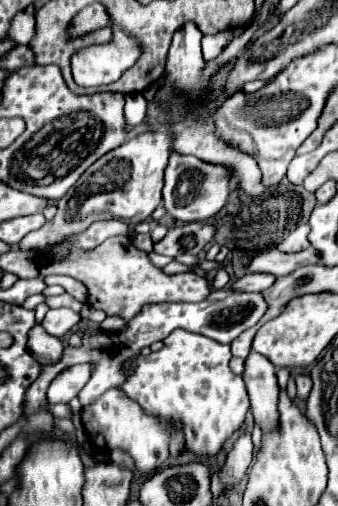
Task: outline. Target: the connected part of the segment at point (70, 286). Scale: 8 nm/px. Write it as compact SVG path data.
M48 276L46 284L60 284L68 294L72 294L76 300L82 300L82 302L86 302L86 298L88 298L86 286L82 286L74 278L68 278L68 276Z

